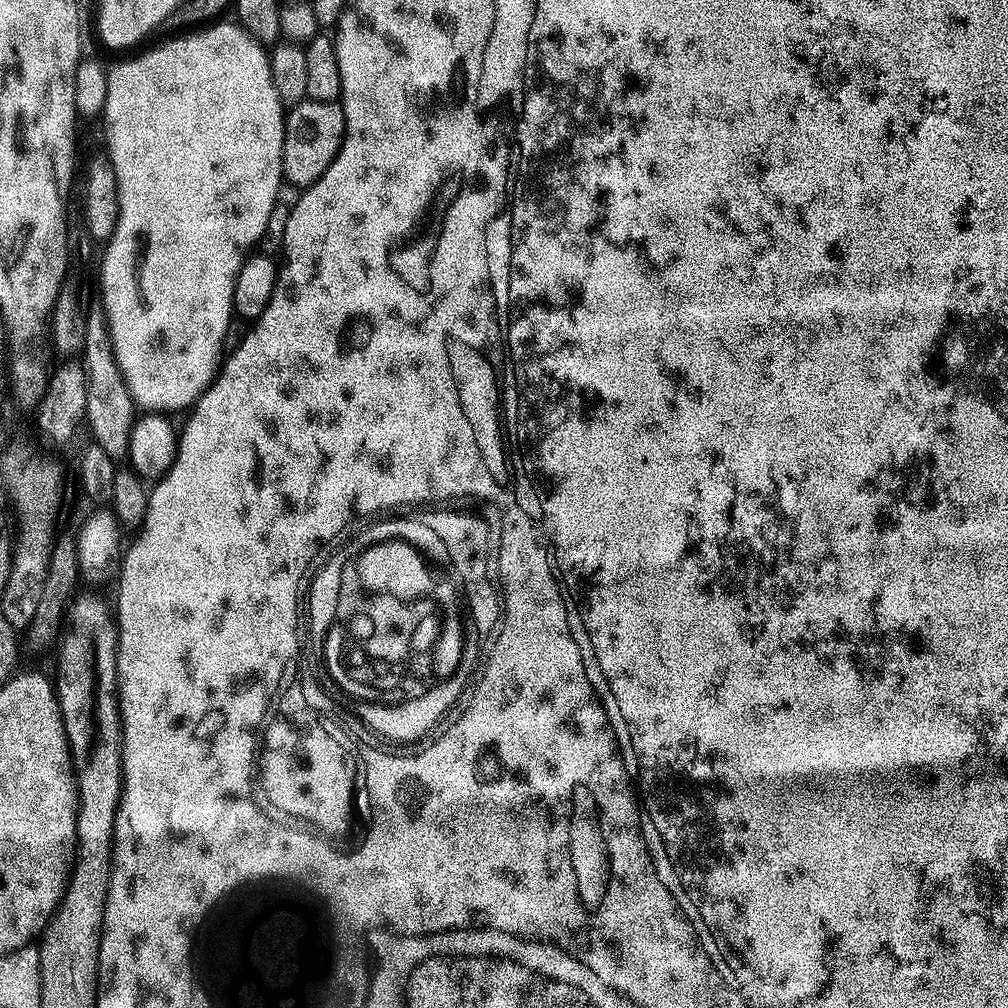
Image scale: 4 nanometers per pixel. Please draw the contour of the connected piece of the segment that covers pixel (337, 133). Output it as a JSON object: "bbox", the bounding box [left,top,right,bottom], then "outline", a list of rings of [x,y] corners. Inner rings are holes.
{"bbox":[282,100,344,190],"outline":[[[304,100],[287,109],[284,118],[284,145],[282,146],[282,166],[284,180],[292,183],[296,190],[309,188],[334,162],[344,141],[344,108],[335,100],[314,102]]]}

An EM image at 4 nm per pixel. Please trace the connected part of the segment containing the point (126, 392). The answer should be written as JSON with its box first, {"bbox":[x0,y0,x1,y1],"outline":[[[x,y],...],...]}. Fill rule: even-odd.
{"bbox":[82,299,138,458],"outline":[[[99,299],[87,301],[86,311],[86,342],[82,353],[82,367],[84,377],[88,380],[88,393],[86,394],[87,427],[92,427],[95,444],[106,454],[114,458],[124,458],[128,455],[130,430],[136,421],[138,406],[133,402],[130,390],[124,381],[122,370],[116,361],[115,348],[112,345],[112,335],[108,333],[107,312]]]}

